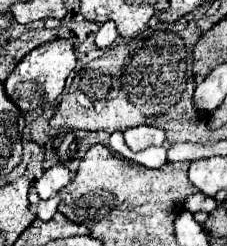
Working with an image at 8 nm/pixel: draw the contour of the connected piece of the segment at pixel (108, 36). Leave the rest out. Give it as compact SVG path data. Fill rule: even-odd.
M110 21L108 23L102 23L98 33L96 33L96 47L100 49L108 49L114 41L116 41L118 33L116 33L116 25L112 25Z

